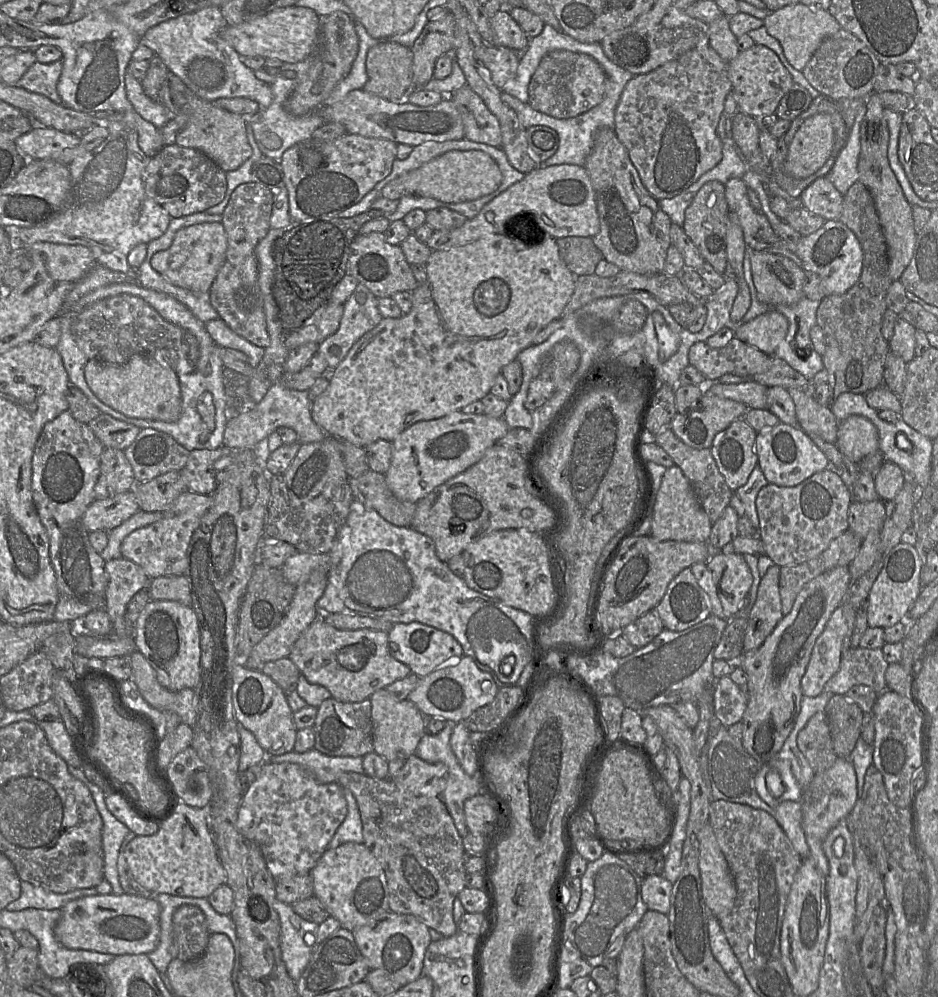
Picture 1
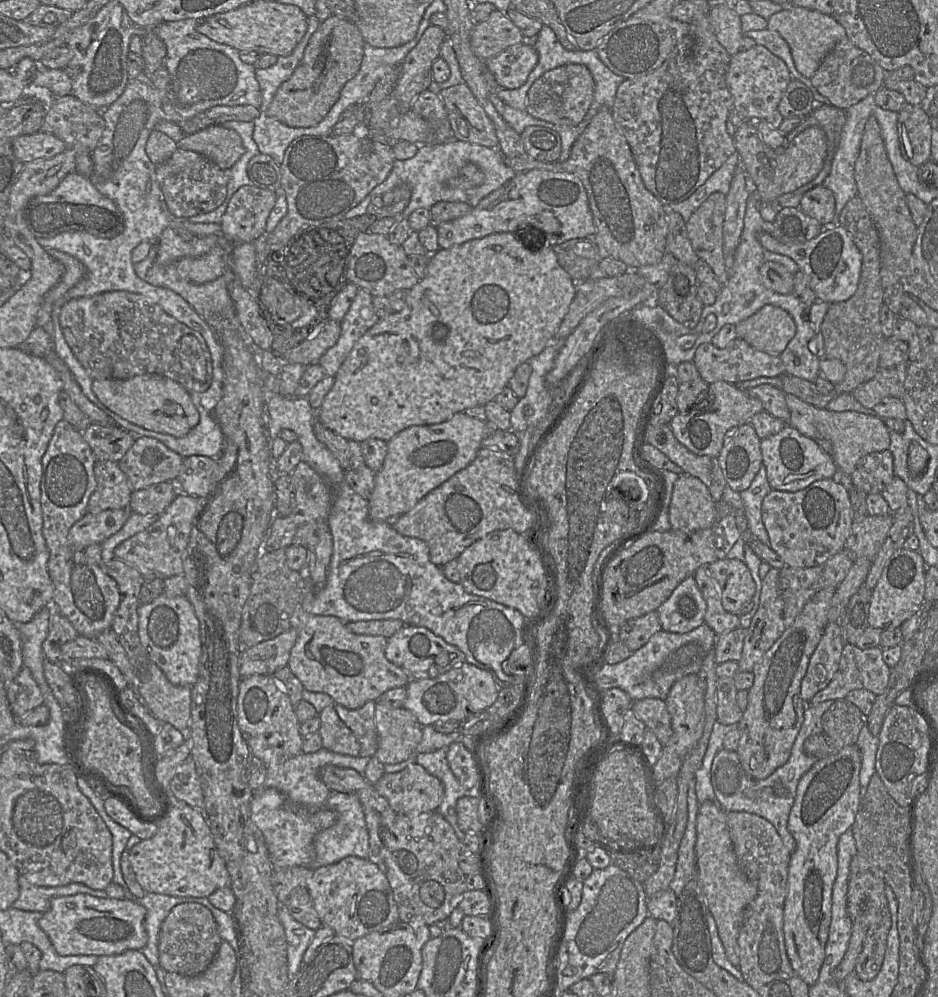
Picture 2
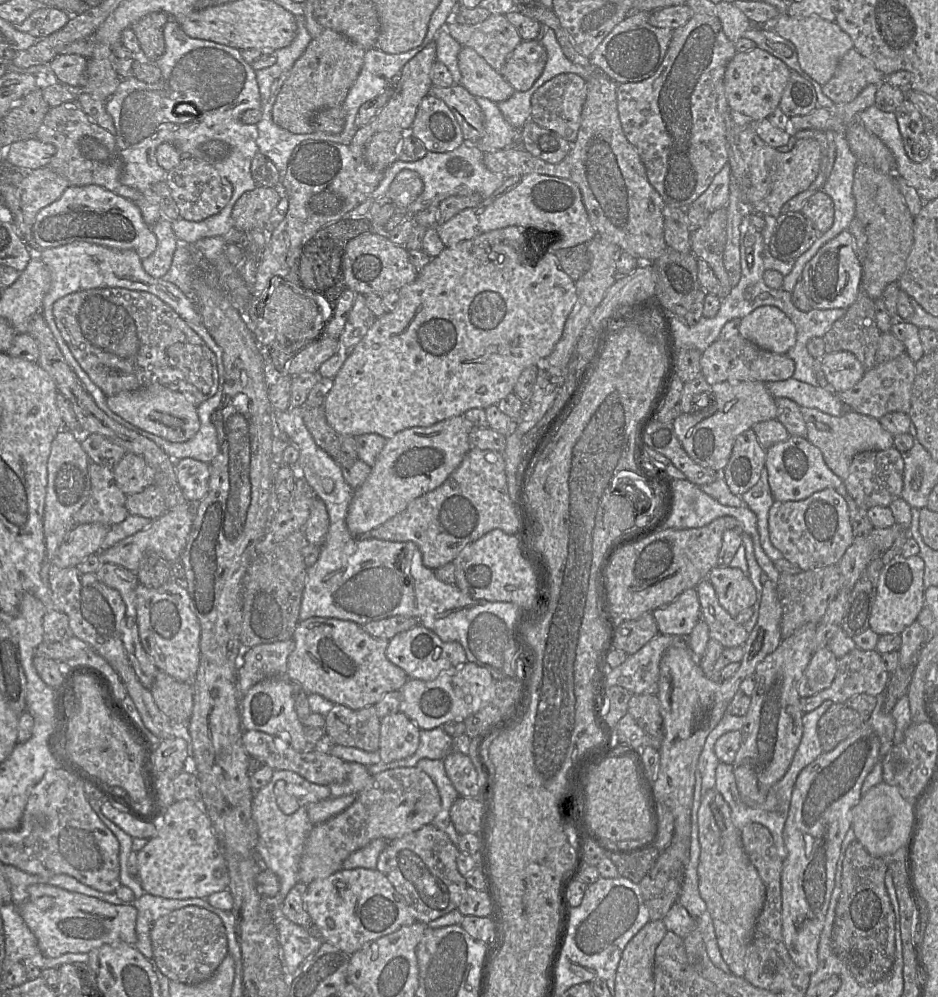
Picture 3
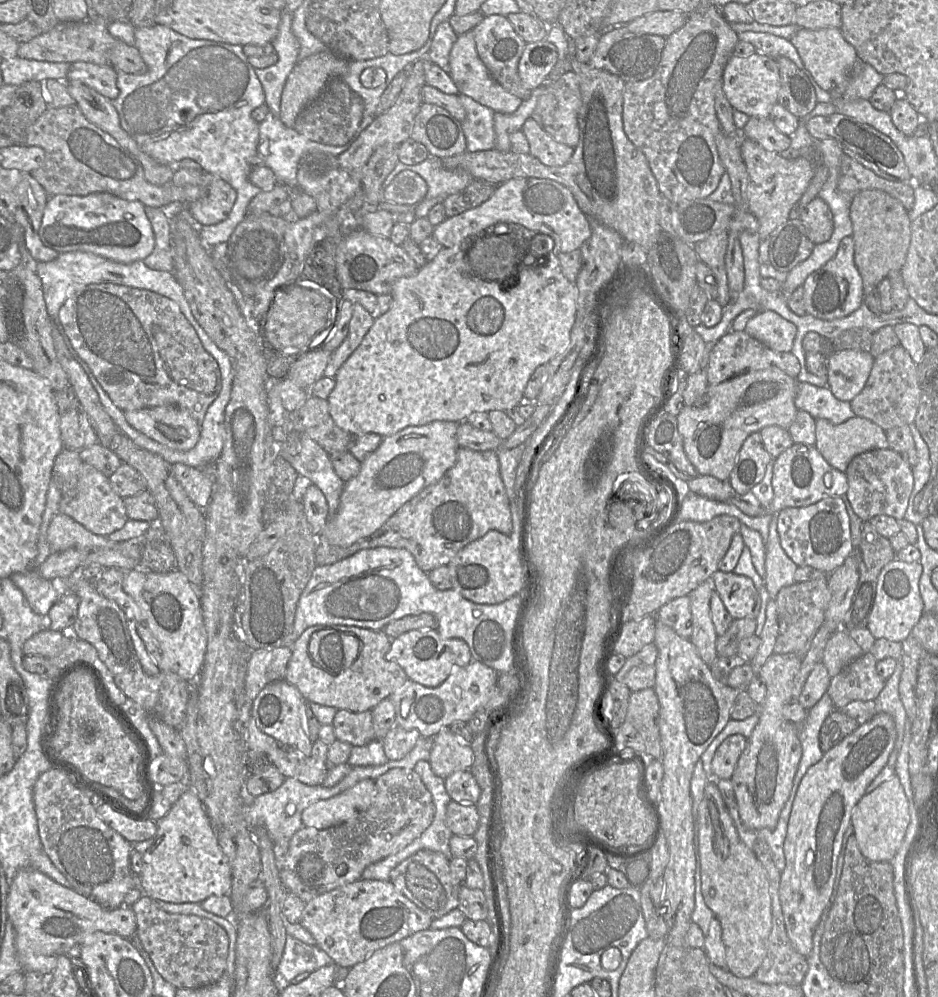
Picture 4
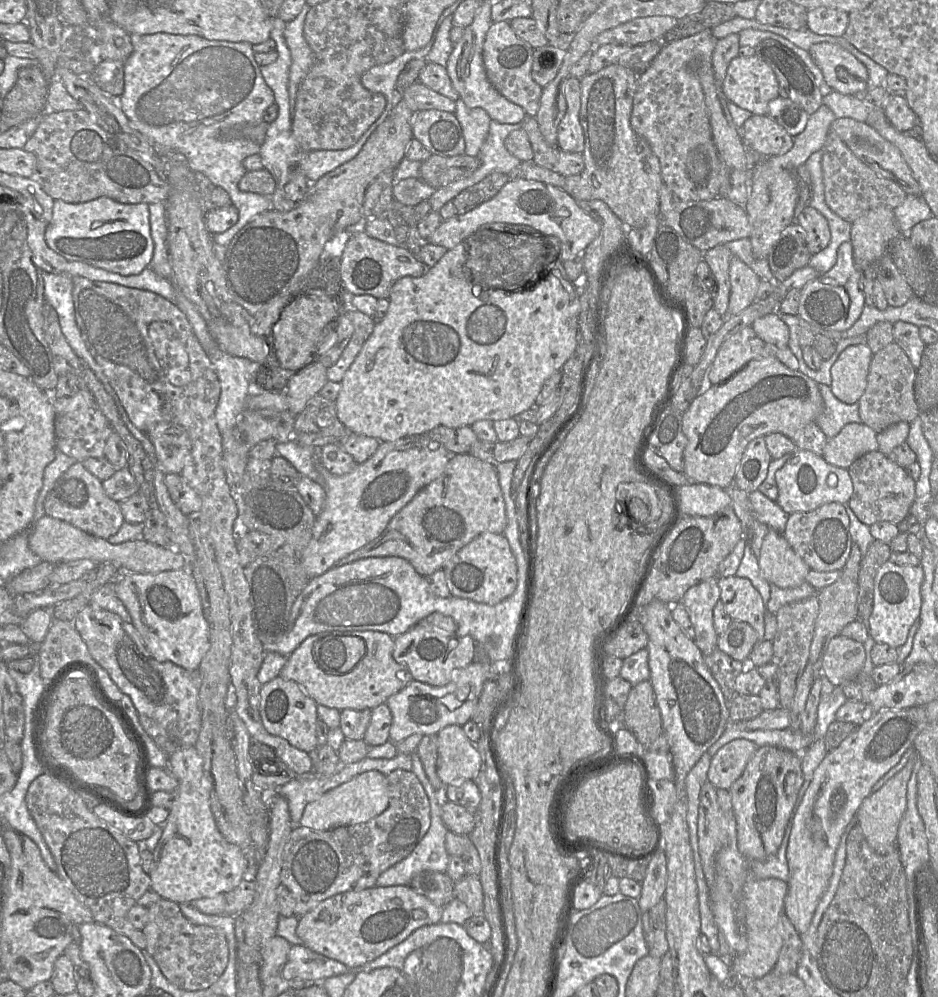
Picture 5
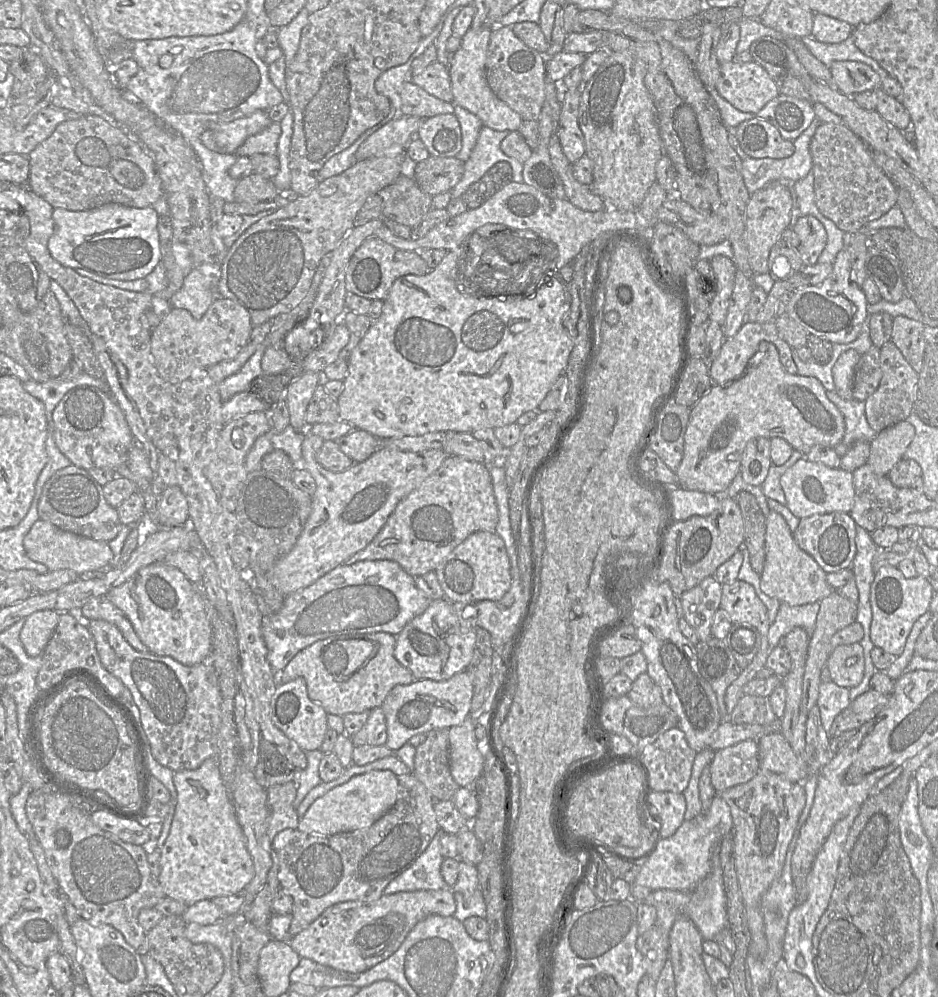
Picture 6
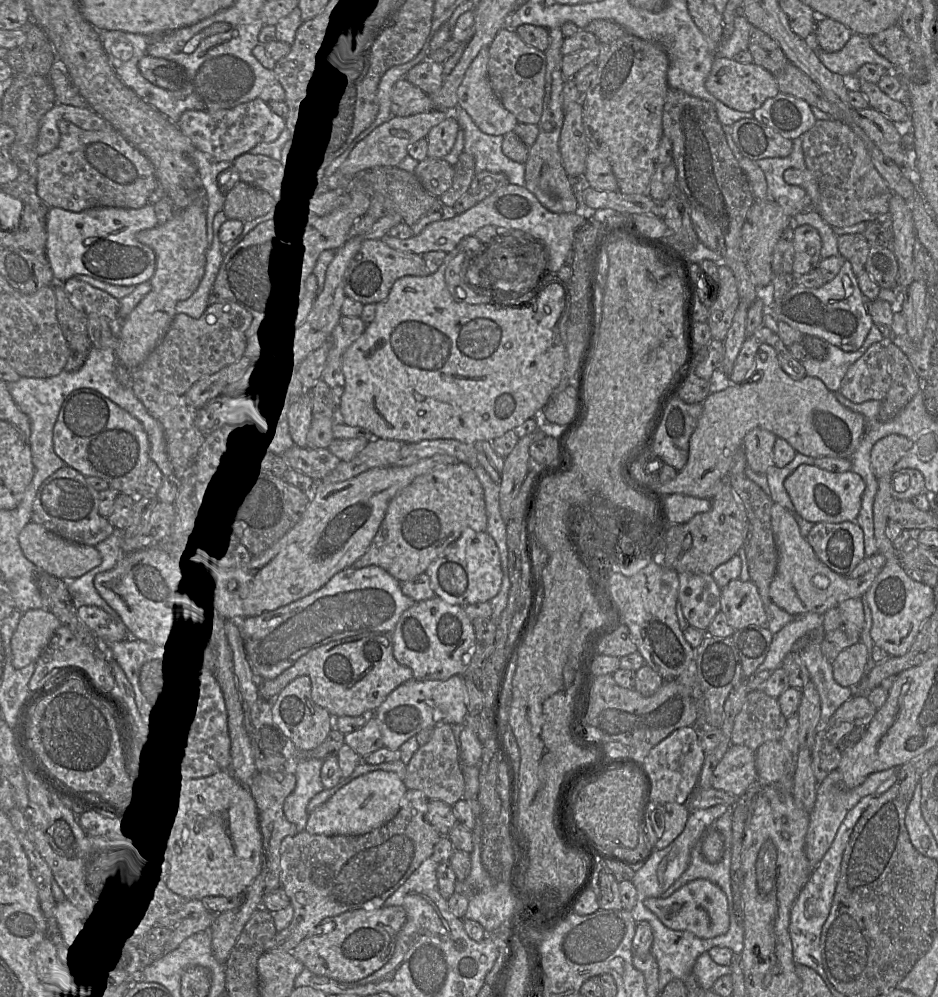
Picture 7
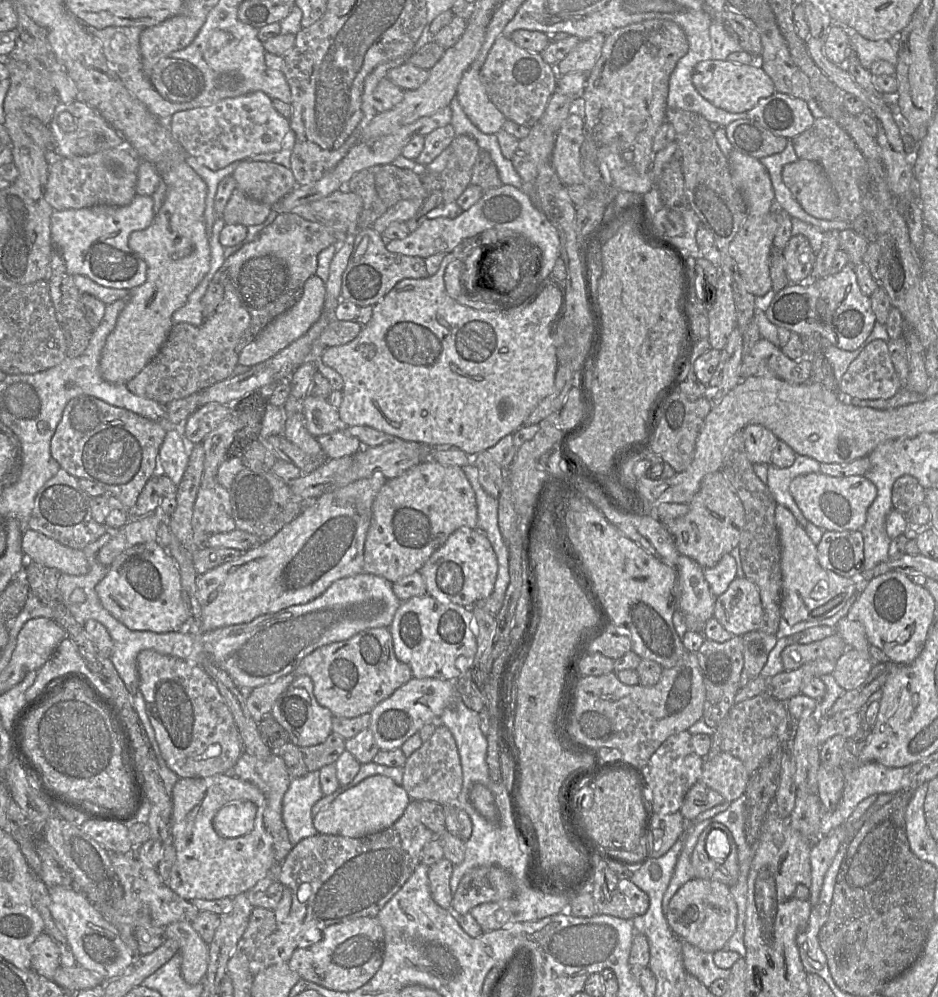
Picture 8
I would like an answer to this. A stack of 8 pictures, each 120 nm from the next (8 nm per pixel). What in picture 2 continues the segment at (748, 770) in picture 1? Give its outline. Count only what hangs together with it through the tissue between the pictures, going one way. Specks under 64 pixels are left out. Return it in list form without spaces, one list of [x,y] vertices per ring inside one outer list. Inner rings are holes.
[[[832,700],[817,704],[806,704],[804,720],[791,748],[790,757],[785,764],[763,780],[748,776],[743,770],[736,751],[721,749],[714,757],[711,766],[711,783],[716,803],[725,811],[747,812],[758,815],[769,821],[776,829],[785,847],[795,851],[796,843],[790,834],[787,823],[796,796],[796,788],[801,777],[815,764],[818,758],[805,753],[804,741],[811,735],[823,733],[821,718],[832,705]]]

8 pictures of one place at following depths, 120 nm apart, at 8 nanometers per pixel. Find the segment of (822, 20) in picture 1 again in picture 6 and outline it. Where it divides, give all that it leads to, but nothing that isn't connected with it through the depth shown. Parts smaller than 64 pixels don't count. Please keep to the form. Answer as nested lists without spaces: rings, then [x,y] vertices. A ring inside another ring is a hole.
[[[834,61],[830,67],[835,88],[853,96],[880,87],[881,78],[869,65],[858,61]]]

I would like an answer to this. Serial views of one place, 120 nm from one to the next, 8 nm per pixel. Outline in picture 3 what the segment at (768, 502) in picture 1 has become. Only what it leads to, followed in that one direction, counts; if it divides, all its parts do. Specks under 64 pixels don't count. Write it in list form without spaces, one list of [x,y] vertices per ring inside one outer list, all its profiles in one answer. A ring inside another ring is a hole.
[[[832,488],[800,501],[775,501],[769,510],[768,529],[773,546],[803,571],[838,564],[854,539],[848,505]]]

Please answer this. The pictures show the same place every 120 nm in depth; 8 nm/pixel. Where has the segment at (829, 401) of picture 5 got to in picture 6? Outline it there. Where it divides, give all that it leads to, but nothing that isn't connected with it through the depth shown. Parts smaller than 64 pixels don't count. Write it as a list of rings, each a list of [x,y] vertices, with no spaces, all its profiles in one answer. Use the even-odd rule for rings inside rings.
[[[826,391],[828,399],[839,409],[845,420],[845,434],[834,448],[839,457],[845,455],[858,440],[872,442],[879,434],[874,431],[866,418],[865,401],[845,400],[835,391]]]

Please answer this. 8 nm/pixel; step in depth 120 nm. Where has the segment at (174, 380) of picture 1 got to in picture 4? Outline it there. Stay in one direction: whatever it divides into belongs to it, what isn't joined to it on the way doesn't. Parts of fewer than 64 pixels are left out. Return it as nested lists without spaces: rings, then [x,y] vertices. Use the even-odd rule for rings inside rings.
[[[177,406],[125,411],[124,416],[134,429],[173,450],[190,450],[200,437],[200,424]]]

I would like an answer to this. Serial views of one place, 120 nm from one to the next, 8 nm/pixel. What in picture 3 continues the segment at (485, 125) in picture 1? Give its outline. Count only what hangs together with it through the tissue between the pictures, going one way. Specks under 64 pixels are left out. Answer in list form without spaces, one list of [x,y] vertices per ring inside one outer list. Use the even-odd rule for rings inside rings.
[[[454,84],[449,87],[438,87],[432,85],[429,95],[441,99],[454,114],[467,143],[477,143],[484,134],[484,116],[475,97],[468,92],[461,84]]]

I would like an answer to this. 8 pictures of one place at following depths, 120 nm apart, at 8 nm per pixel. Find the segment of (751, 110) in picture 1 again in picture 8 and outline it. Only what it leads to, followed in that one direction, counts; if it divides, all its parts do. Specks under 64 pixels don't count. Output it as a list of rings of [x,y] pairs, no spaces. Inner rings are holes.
[[[728,59],[701,61],[695,66],[692,82],[706,100],[731,113],[747,112],[761,98],[769,97],[776,91],[771,78],[756,61],[750,64],[735,63]]]

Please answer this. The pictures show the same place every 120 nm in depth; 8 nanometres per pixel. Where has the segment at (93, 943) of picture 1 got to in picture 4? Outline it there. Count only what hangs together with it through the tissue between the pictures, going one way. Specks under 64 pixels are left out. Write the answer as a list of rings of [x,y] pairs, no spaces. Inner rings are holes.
[[[30,868],[20,869],[10,882],[7,917],[16,931],[16,951],[22,972],[38,971],[51,975],[59,956],[66,955],[76,944],[96,932],[131,938],[136,934],[135,914],[131,907],[105,909],[72,888],[55,882],[47,875]]]

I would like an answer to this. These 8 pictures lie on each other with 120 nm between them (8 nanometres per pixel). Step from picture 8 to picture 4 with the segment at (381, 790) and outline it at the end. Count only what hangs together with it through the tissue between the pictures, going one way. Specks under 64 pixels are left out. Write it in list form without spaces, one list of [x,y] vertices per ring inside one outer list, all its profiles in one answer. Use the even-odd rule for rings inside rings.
[[[364,779],[338,795],[309,805],[302,813],[303,825],[326,829],[342,824],[367,810],[374,796],[375,780]]]

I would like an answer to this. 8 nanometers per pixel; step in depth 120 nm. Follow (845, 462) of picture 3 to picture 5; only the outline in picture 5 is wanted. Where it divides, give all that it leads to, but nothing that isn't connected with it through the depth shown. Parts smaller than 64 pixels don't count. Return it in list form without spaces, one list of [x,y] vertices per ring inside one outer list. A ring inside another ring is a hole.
[[[862,422],[849,423],[836,436],[827,439],[822,457],[833,466],[848,469],[862,455],[878,449],[877,433],[872,428]]]

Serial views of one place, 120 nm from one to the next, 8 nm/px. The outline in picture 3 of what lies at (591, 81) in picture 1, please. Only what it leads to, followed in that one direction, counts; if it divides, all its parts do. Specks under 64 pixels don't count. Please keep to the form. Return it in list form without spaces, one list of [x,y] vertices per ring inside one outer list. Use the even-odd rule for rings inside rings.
[[[576,73],[559,74],[544,83],[531,98],[531,120],[549,129],[573,144],[581,125],[582,109],[587,87],[583,77]]]

